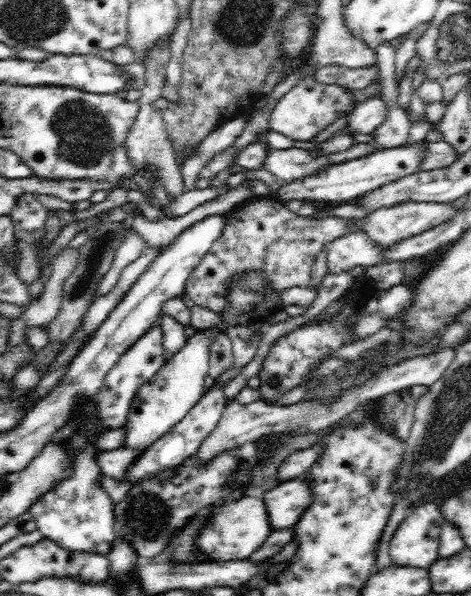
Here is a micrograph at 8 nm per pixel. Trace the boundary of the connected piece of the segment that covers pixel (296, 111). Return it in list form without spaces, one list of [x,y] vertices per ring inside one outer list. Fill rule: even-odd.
[[[313,76],[299,82],[272,109],[268,118],[271,130],[285,134],[294,141],[306,141],[327,128],[341,111],[349,109],[350,89],[336,84],[321,84]]]

